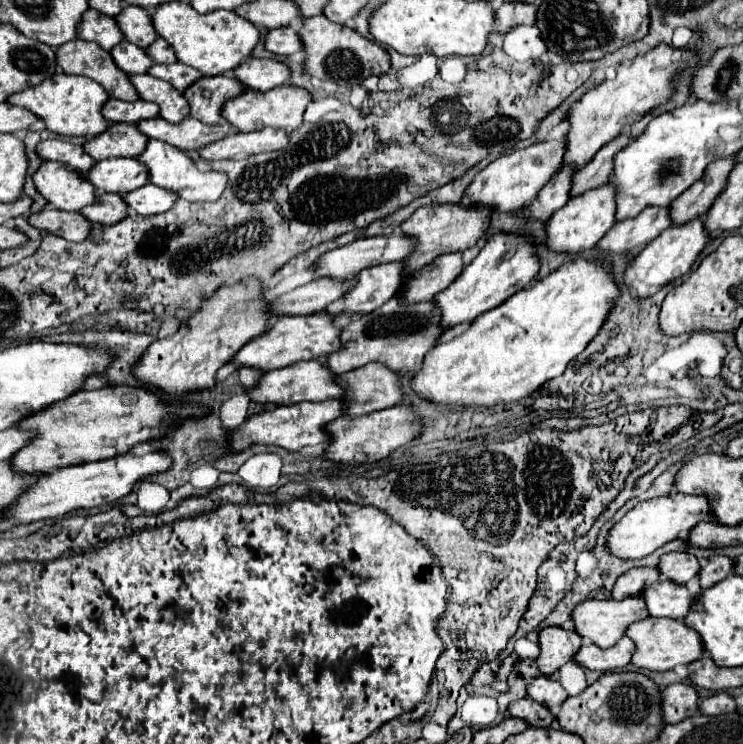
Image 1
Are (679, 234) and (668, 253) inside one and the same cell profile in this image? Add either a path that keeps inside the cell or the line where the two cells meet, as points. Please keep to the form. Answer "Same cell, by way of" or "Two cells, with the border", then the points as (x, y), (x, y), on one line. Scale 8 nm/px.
Same cell, by way of (678, 245)

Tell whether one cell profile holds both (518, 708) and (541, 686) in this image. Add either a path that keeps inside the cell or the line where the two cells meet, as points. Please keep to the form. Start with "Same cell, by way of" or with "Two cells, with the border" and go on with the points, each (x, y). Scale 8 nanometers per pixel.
Two cells, with the border (527, 696), (530, 696), (534, 701), (538, 701), (538, 703), (542, 703), (542, 705), (546, 705), (555, 716)

